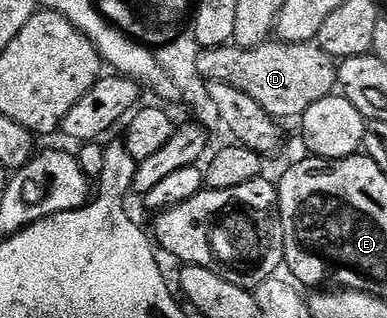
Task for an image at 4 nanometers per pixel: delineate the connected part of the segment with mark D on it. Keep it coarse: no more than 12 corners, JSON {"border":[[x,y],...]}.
{"border":[[315,43],[195,53],[201,80],[228,83],[280,122],[338,88]]}

